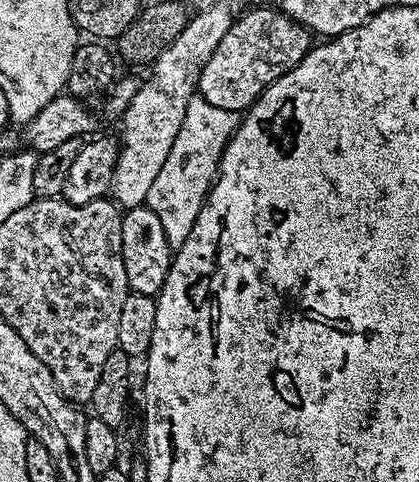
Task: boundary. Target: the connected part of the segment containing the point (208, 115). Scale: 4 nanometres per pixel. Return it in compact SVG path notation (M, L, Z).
M194 94L191 102L187 102L183 126L179 126L179 134L175 134L175 146L171 146L171 154L167 154L167 162L163 162L163 170L159 170L155 182L151 182L151 190L145 199L148 208L155 210L159 217L170 249L179 249L187 242L187 234L191 234L191 226L195 226L195 218L199 218L199 210L205 205L209 189L217 179L221 156L237 131L238 123L238 113L219 110L219 106L211 106L211 102L199 94Z

